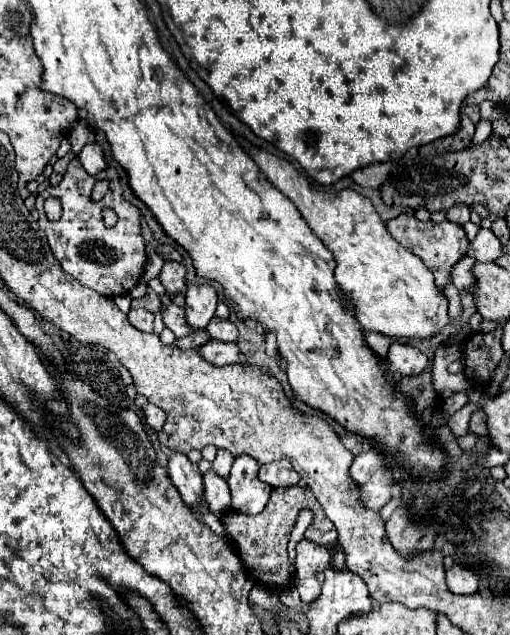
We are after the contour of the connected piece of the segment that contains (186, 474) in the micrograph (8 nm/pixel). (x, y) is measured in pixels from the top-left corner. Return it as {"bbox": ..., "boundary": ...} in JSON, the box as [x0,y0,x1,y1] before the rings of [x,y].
{"bbox":[168,451,202,507],"boundary":[[[172,451],[168,457],[168,473],[188,507],[194,507],[202,501],[202,473],[198,471],[198,465],[188,459],[188,455]]]}

